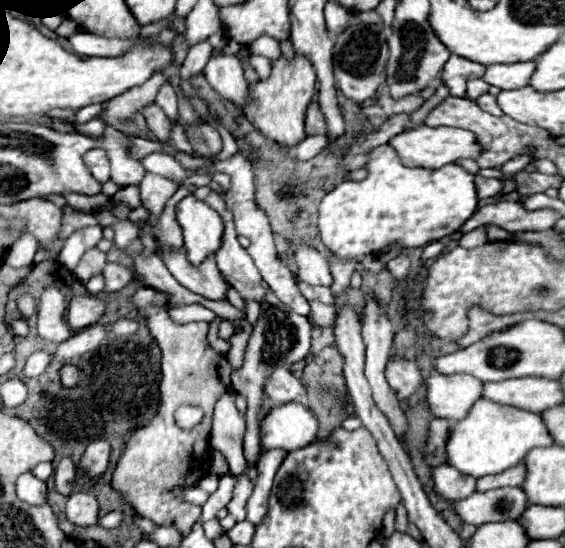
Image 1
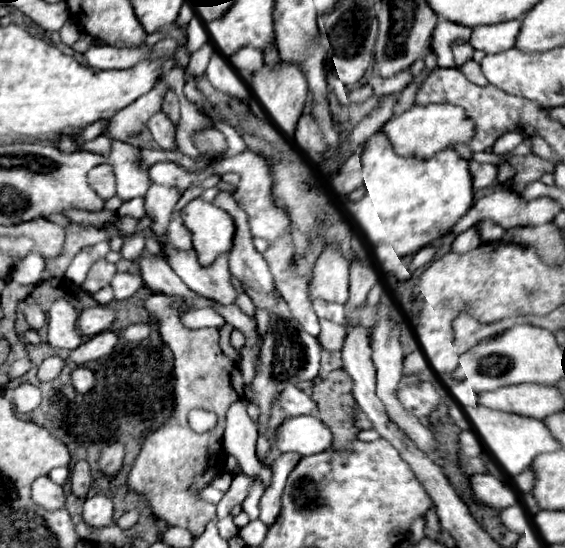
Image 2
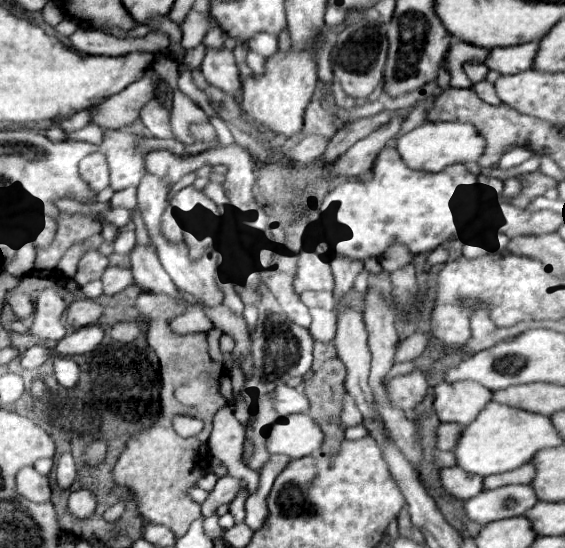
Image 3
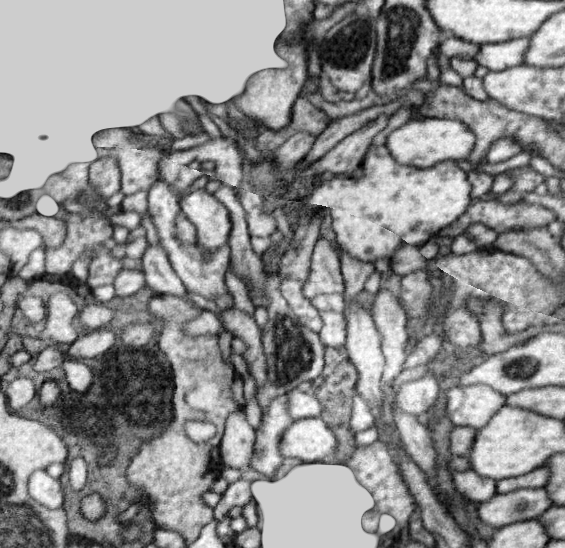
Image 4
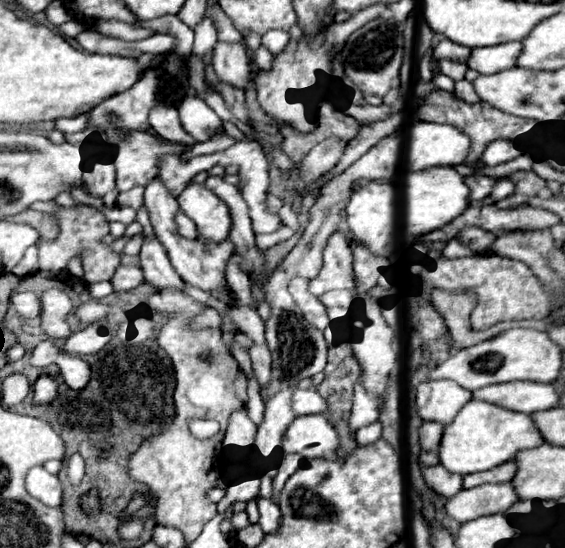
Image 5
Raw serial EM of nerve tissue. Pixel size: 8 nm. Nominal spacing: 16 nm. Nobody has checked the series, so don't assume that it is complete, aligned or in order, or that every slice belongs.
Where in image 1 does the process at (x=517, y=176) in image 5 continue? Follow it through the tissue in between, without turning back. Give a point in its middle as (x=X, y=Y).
(x=530, y=182)

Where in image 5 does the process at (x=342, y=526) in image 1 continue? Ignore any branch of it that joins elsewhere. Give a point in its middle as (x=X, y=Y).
(x=344, y=512)

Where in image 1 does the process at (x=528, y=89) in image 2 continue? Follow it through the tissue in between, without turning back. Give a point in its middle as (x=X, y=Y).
(x=560, y=112)

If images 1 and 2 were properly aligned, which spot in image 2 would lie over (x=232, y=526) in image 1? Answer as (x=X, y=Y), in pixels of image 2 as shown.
(x=245, y=525)

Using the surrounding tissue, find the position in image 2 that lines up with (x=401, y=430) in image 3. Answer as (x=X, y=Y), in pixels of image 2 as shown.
(x=419, y=436)

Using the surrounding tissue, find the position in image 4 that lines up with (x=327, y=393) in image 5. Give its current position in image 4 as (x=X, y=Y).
(x=326, y=397)

